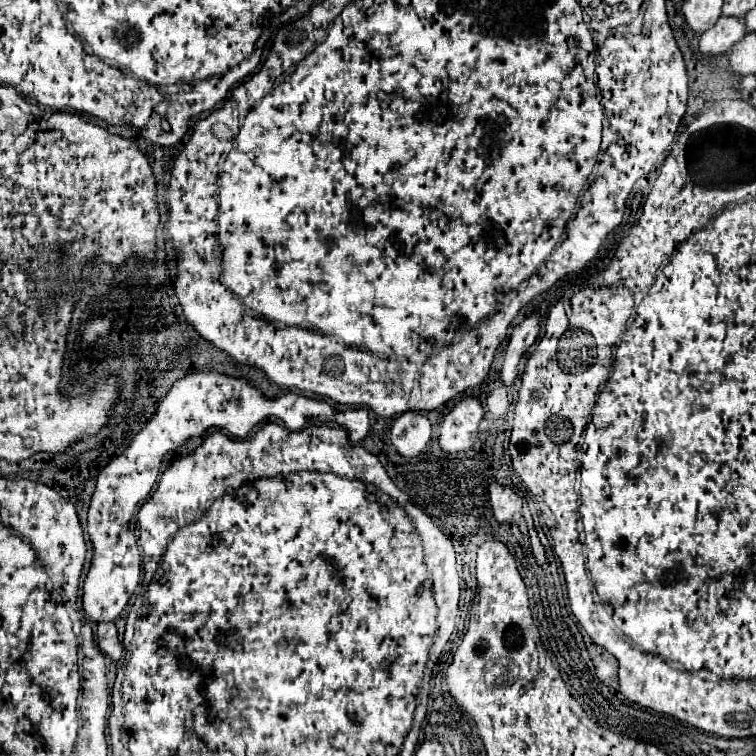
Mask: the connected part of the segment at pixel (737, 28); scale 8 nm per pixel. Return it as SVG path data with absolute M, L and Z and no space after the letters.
M720 16L716 26L712 26L700 36L700 52L704 58L724 56L744 36L746 36L746 26L742 20Z

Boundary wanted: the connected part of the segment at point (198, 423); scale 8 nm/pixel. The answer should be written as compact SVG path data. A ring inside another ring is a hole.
M188 374L186 378L178 380L170 388L168 396L160 402L154 418L134 436L128 450L112 458L98 476L96 492L88 510L88 534L94 546L94 556L82 588L82 608L86 618L92 618L96 624L112 622L122 614L140 583L141 551L134 536L134 522L136 512L148 498L158 478L162 456L182 446L188 438L204 434L210 428L220 428L236 438L244 438L266 416L278 416L284 420L288 430L302 430L310 422L316 422L316 418L322 418L324 422L334 422L346 428L352 442L364 440L370 432L366 408L348 408L340 412L324 400L298 394L284 394L276 400L266 400L260 390L250 388L244 378L230 378L222 374Z

